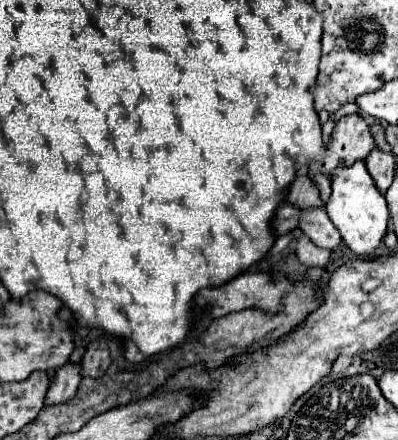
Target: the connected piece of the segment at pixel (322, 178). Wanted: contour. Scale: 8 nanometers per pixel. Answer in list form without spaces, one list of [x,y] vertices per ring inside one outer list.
[[[321,173],[311,176],[311,179],[319,189],[321,200],[326,203],[331,194],[330,179]]]

